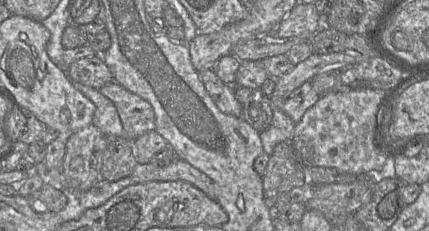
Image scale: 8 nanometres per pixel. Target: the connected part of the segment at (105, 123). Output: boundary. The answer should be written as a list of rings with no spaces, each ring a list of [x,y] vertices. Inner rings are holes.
[[[73,83],[74,86],[89,98],[96,107],[93,124],[108,138],[124,137],[125,131],[116,110],[114,103],[105,97],[99,90],[83,85]]]

